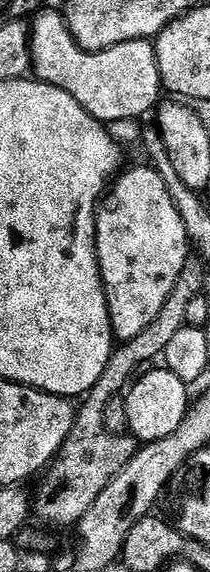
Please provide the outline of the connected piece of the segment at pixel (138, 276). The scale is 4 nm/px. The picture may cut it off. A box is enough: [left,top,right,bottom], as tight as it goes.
[96,167,190,343]

